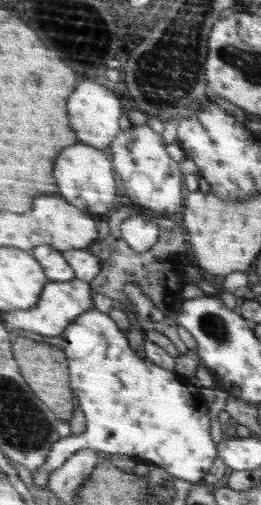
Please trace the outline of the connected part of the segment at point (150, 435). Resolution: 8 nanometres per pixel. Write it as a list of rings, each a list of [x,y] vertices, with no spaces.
[[[96,309],[84,312],[83,315],[80,315],[79,318],[76,319],[70,327],[67,327],[67,330],[64,331],[62,335],[60,335],[58,341],[59,345],[64,348],[64,352],[67,352],[68,360],[71,363],[72,388],[76,393],[76,399],[80,400],[80,409],[82,409],[86,419],[86,431],[76,436],[71,435],[57,440],[51,447],[50,453],[46,456],[44,463],[35,471],[35,474],[33,474],[34,484],[38,485],[39,488],[47,487],[49,475],[54,472],[54,470],[57,470],[62,464],[67,463],[76,452],[79,452],[84,448],[92,448],[93,450],[98,451],[101,455],[109,453],[111,455],[134,456],[138,462],[153,464],[166,470],[169,474],[182,478],[183,480],[188,480],[193,484],[206,477],[208,468],[212,466],[212,462],[214,462],[214,458],[216,458],[216,446],[214,446],[214,442],[212,442],[212,438],[210,438],[210,428],[208,428],[208,405],[203,406],[200,404],[200,400],[198,400],[198,388],[190,386],[190,382],[188,382],[188,388],[186,388],[186,380],[180,378],[181,374],[177,373],[175,370],[172,371],[160,368],[160,365],[150,361],[148,358],[140,358],[140,356],[136,356],[136,354],[130,350],[130,346],[128,346],[127,334],[123,332],[117,322],[112,317],[108,316],[108,314],[98,312]]]

